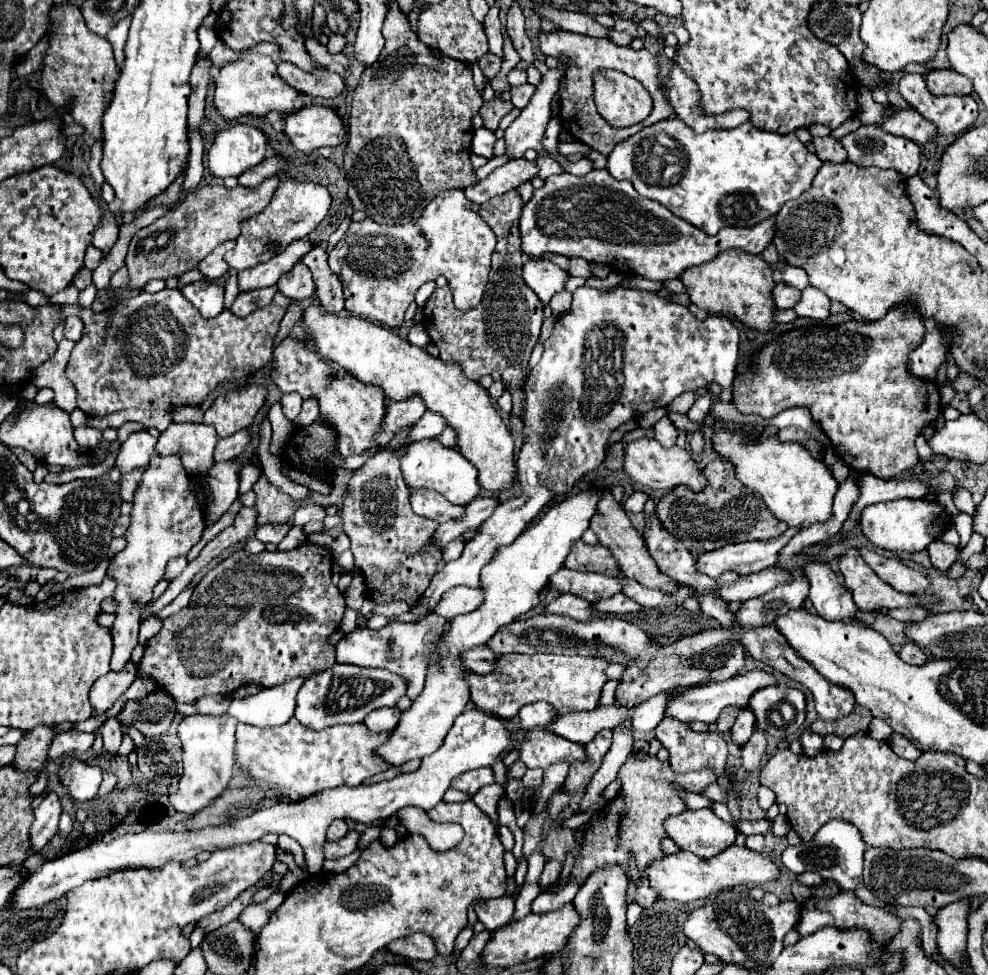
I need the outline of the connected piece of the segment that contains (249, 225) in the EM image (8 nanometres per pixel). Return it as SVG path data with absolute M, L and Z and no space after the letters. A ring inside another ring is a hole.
M281 179L267 209L263 209L263 213L257 213L255 217L249 217L247 221L243 221L241 235L237 237L237 247L233 251L225 253L229 267L237 269L237 271L255 267L257 263L265 263L271 257L279 255L289 243L307 237L311 231L315 231L315 227L329 213L331 201L333 201L331 193L323 185L301 183L295 179Z

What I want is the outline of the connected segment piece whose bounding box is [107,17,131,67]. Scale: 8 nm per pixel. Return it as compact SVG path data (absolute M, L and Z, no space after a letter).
M125 17L121 19L109 33L107 33L107 41L113 45L113 51L115 51L115 61L117 65L121 67L123 61L125 61L125 53L123 53L123 47L125 47L125 41L127 41L127 31L129 31L129 25L131 25L131 17Z

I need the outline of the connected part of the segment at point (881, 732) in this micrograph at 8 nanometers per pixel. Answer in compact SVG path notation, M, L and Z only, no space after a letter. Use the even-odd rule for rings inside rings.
M873 719L871 725L869 725L869 733L871 733L871 737L875 737L875 739L889 739L893 731L891 731L891 727L889 727L885 721Z

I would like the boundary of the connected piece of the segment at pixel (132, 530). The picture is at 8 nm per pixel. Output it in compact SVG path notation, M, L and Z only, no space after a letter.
M155 455L143 475L143 481L137 489L139 493L135 493L133 499L133 511L131 511L131 525L125 533L127 539L127 547L117 553L109 565L109 575L113 575L117 579L117 589L115 589L115 601L119 603L117 607L117 619L111 627L111 635L113 635L113 657L111 657L111 671L119 671L127 665L127 661L131 659L131 653L137 645L137 635L139 635L139 621L141 621L141 609L147 601L151 601L151 591L157 585L159 579L163 579L167 561L171 557L179 557L179 555L187 555L189 549L201 539L201 533L205 529L203 523L203 509L197 505L195 495L189 491L189 477L179 461L179 457L161 457Z

